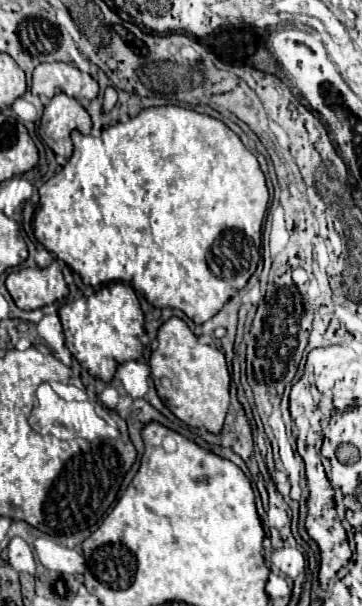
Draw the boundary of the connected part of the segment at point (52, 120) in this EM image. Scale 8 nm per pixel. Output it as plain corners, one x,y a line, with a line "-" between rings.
65,94
53,96
51,102
43,110
43,118
41,118
41,126
39,126
41,138
47,142
47,146
55,154
69,158
73,152
69,134
75,128
81,134
91,132
91,118
89,118
87,110
77,100
65,96

